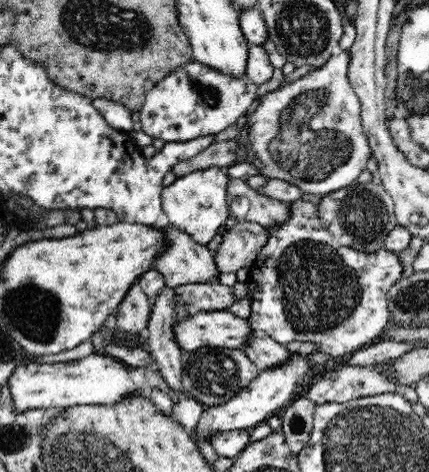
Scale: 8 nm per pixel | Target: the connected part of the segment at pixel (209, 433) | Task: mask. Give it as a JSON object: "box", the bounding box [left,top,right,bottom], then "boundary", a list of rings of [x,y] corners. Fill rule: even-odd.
{"box":[192,353,310,444],"boundary":[[[292,353],[292,358],[280,366],[274,366],[270,370],[262,370],[247,388],[242,389],[235,397],[228,402],[206,407],[201,414],[200,420],[195,424],[192,434],[193,440],[198,444],[204,444],[214,440],[217,433],[230,433],[231,430],[252,429],[274,416],[276,410],[287,407],[296,395],[296,390],[300,390],[302,380],[310,370],[306,356]]]}

